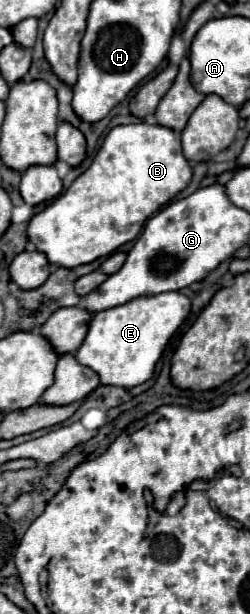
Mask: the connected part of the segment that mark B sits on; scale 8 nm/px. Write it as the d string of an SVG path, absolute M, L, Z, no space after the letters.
M149 123L117 125L105 137L91 167L71 183L65 195L29 221L29 241L47 255L49 263L67 269L107 257L133 241L145 221L181 193L191 177L193 169L183 157L175 131Z

